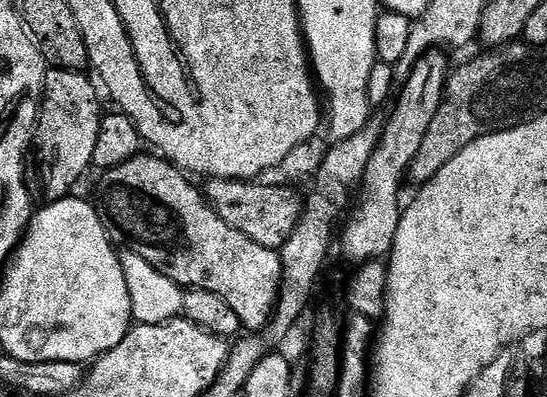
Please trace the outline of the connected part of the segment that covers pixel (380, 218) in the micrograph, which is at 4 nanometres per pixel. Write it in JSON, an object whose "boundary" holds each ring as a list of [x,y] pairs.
{"boundary":[[[429,53],[419,59],[410,77],[395,96],[396,108],[393,109],[392,116],[386,119],[382,141],[378,141],[378,149],[374,149],[370,165],[366,165],[364,181],[359,188],[358,202],[355,204],[356,212],[354,207],[351,212],[352,220],[343,224],[344,232],[342,227],[338,235],[338,247],[340,243],[341,253],[353,265],[379,260],[391,252],[402,214],[400,186],[406,183],[408,167],[426,137],[426,129],[430,129],[430,121],[434,121],[434,113],[438,113],[438,105],[442,105],[444,100],[444,86],[448,83],[450,74],[448,59],[444,55],[447,54]]]}

